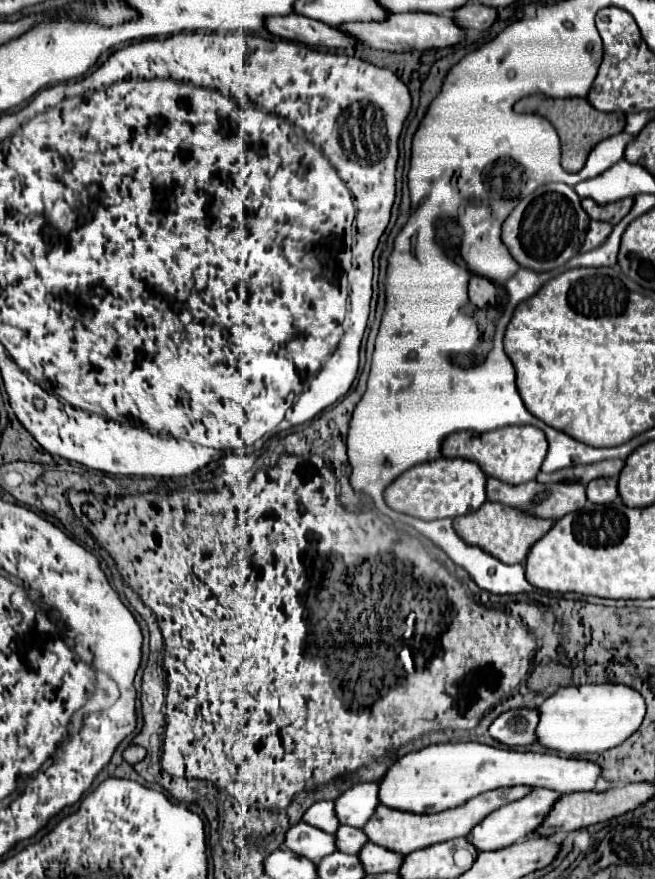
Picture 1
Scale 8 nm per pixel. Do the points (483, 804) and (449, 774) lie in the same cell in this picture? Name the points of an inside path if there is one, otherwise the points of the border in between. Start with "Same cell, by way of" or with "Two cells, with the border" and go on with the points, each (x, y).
Two cells, with the border (379, 804), (396, 811), (405, 811), (411, 814), (434, 814), (461, 807), (470, 799), (486, 791), (515, 786), (530, 786), (532, 788)

